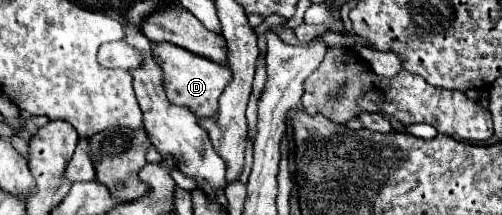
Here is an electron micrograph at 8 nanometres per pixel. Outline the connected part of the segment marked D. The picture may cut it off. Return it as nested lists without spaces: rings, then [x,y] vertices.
[[[168,42],[164,44],[152,44],[152,52],[156,56],[158,66],[162,68],[162,78],[164,78],[164,90],[166,96],[172,104],[176,106],[184,106],[188,110],[192,110],[198,118],[208,118],[216,112],[218,106],[218,98],[224,92],[226,84],[230,82],[232,74],[230,68],[210,62],[208,58],[196,56],[188,50],[182,50],[180,46],[172,46]]]

